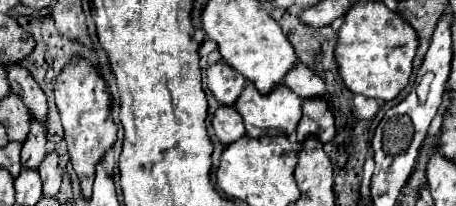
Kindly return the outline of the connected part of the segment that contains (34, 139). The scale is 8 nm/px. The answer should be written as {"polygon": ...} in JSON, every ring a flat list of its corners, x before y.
{"polygon":[[35,119,31,121,31,135,27,137,27,143,23,143,23,151,21,151,21,165,25,169,39,169,43,157,47,155,45,151,45,127,41,127,41,123,35,123]]}

